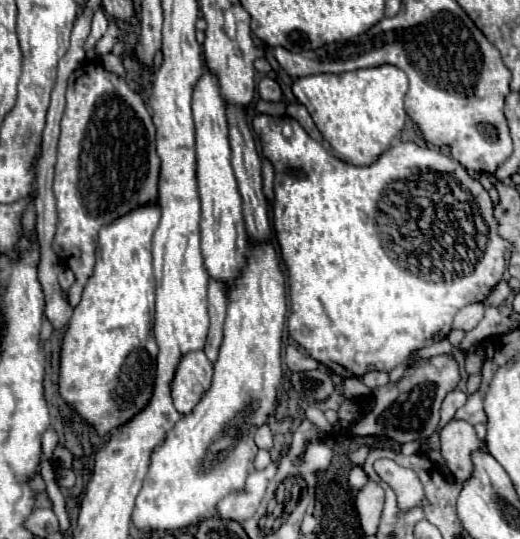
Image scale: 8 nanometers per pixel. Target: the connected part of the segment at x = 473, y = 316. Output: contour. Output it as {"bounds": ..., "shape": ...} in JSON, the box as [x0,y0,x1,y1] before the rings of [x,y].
{"bounds":[454,303,482,331],"shape":[[[482,303],[462,307],[454,317],[454,329],[470,331],[470,329],[474,329],[478,325],[480,319],[482,319]]]}

